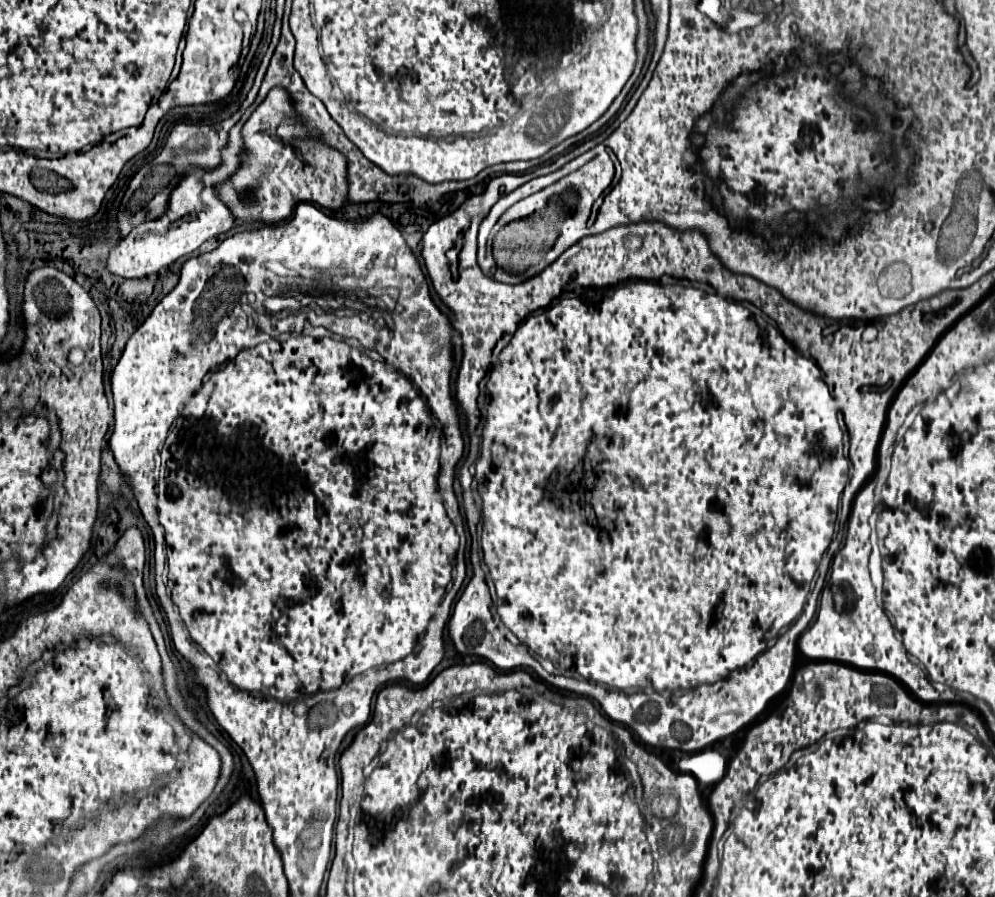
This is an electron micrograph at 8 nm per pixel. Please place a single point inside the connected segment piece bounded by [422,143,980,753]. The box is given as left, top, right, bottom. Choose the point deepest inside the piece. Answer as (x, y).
(626, 501)

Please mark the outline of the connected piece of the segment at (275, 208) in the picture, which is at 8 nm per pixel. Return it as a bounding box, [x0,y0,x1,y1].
[216,87,348,227]

